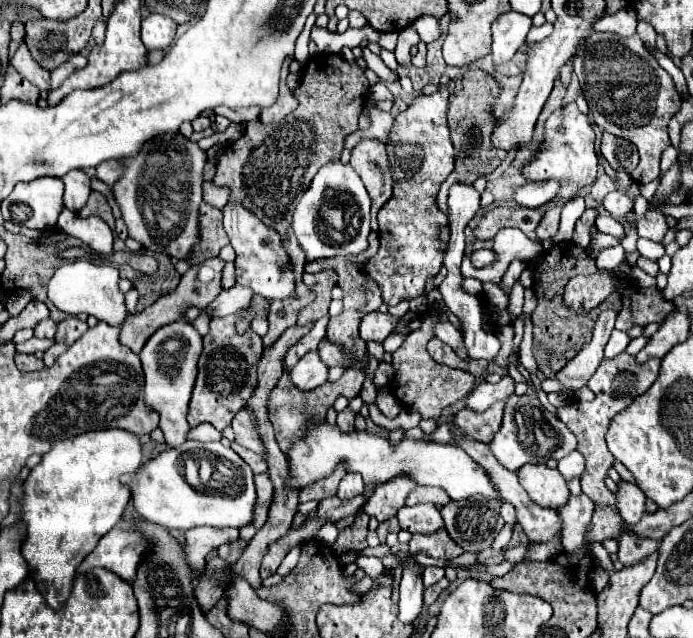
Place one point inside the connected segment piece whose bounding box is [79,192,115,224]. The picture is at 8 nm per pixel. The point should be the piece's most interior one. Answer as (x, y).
(98, 205)

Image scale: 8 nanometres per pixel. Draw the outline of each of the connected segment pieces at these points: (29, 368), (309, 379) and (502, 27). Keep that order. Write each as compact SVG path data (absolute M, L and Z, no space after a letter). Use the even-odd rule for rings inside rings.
M15 354L15 364L21 372L33 372L33 370L41 370L45 368L43 360L35 358L33 354Z
M309 352L289 370L289 378L299 390L313 390L327 380L327 370L329 368L321 362L319 354Z
M515 10L501 14L493 22L493 60L495 64L503 64L513 58L513 54L525 44L529 28L531 28L531 18Z

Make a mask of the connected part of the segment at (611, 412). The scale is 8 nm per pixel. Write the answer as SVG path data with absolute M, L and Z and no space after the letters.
M619 354L615 360L603 360L597 372L591 376L587 386L595 392L593 402L571 402L565 408L559 408L559 418L569 424L571 432L577 434L577 452L585 456L585 472L581 474L581 488L583 492L595 502L595 504L611 504L615 506L615 494L605 486L607 470L613 466L613 454L607 448L605 432L609 428L609 422L613 416L621 410L625 410L637 394L643 394L659 374L661 360L649 360L647 364L637 364L633 356Z

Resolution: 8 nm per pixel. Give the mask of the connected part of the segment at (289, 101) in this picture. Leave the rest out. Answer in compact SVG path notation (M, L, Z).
M295 56L287 57L281 67L280 71L280 87L279 87L279 100L271 106L271 108L261 108L259 118L263 124L271 124L271 122L279 122L283 120L287 114L291 114L297 108L297 98L293 96L293 92L287 88L285 78L289 72L285 72L289 68L290 63L295 60Z

